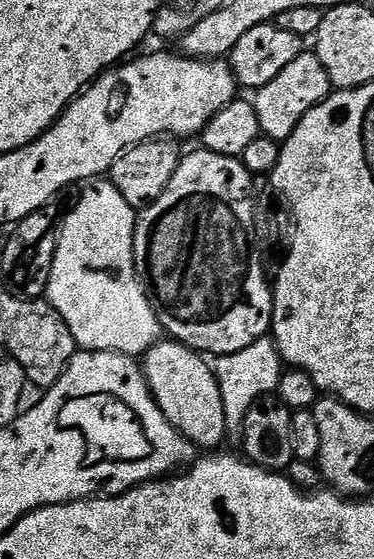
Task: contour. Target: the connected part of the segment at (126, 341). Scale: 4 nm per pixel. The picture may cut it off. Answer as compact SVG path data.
M102 179L85 186L78 203L65 214L64 225L57 238L54 263L46 292L47 302L66 321L79 350L116 351L132 358L143 356L161 342L164 330L149 301L143 280L136 270L133 241L136 239L136 209L122 197L111 181Z

